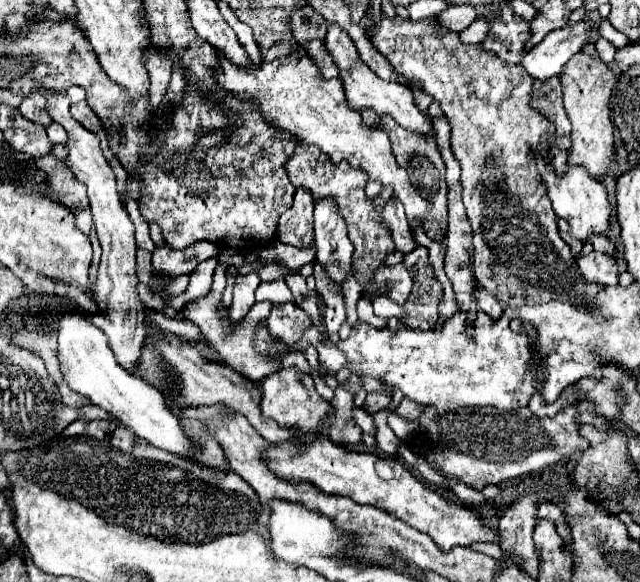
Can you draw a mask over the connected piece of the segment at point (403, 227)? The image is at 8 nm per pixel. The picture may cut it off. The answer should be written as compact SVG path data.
M390 198L390 202L388 202L388 216L382 216L382 218L384 218L384 222L388 224L388 228L392 232L392 242L394 242L396 252L408 254L410 250L416 248L410 224L408 224L408 218L404 214L404 206L402 206L400 200Z

